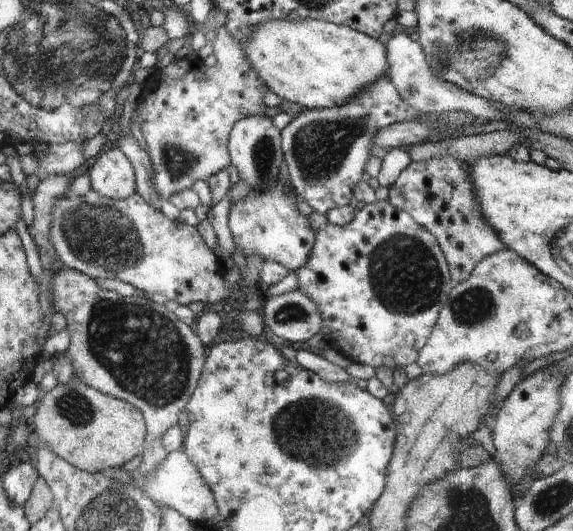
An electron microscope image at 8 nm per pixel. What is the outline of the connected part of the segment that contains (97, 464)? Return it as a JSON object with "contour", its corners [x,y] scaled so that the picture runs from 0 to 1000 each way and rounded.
{"contour":[[[126,710],[119,723],[99,723],[98,731],[79,738],[65,766],[56,770],[52,793],[58,802],[56,817],[66,821],[94,855],[101,855],[119,874],[161,893],[178,891],[187,881],[195,889],[201,879],[213,879],[251,847],[257,814],[244,772],[218,753],[195,750],[150,727],[136,712]]]}

